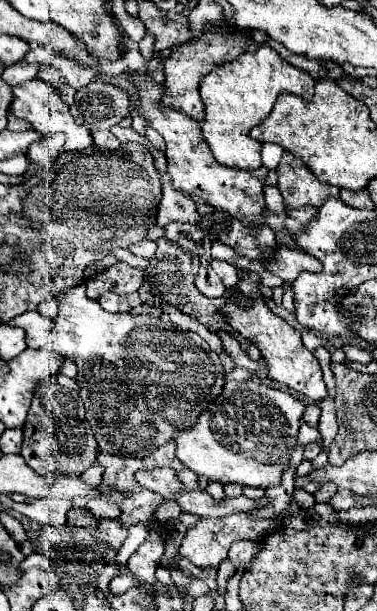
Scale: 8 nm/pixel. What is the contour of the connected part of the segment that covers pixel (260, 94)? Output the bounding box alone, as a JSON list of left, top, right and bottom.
[200,45,316,171]

